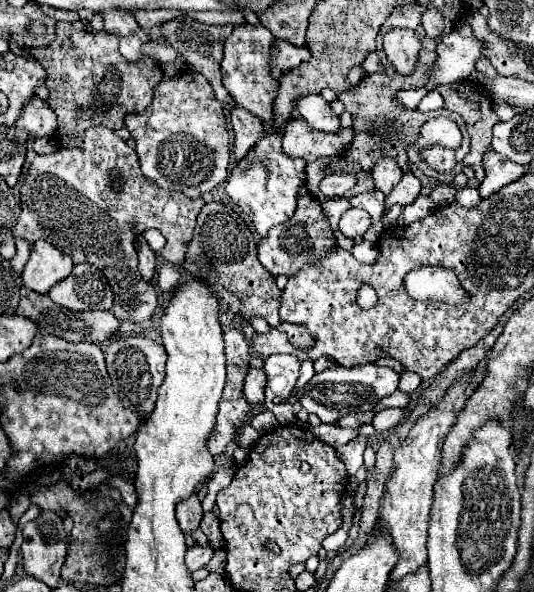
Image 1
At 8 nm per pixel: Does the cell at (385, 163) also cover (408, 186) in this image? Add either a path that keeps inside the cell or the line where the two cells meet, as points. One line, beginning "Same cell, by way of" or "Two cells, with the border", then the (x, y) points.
Two cells, with the border (385, 197), (388, 197), (390, 195), (390, 192), (394, 189), (394, 186), (396, 186), (396, 184), (400, 182), (403, 173)

